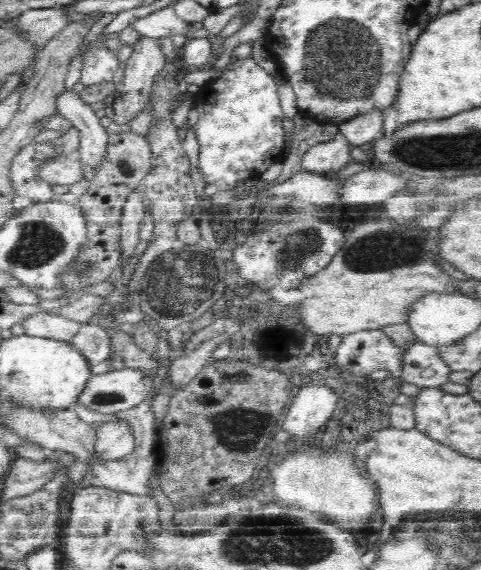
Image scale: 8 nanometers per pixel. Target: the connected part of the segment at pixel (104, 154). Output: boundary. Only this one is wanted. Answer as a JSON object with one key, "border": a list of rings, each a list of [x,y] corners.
{"border":[[[64,91],[58,99],[59,113],[67,121],[80,129],[78,160],[88,167],[90,173],[100,171],[110,153],[109,133],[100,124],[90,106],[80,98],[80,94]]]}

